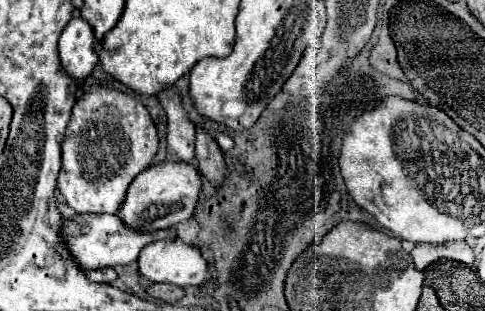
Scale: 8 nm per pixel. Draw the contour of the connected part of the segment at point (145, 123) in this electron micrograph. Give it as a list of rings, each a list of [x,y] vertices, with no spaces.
[[[92,87],[76,101],[68,121],[58,189],[78,213],[118,213],[128,185],[138,173],[150,167],[156,149],[158,133],[142,103],[114,89]]]

